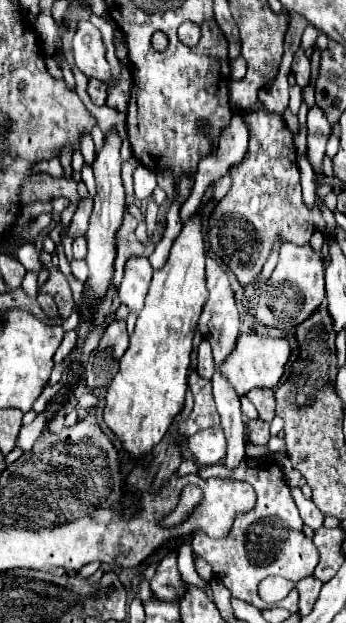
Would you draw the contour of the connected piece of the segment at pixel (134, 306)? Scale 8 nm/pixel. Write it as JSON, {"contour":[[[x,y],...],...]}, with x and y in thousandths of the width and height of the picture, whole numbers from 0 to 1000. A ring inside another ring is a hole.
{"contour":[[[376,414],[364,421],[364,437],[341,465],[341,475],[376,501],[399,504],[416,494],[416,478],[439,449],[439,427],[428,414]]]}

